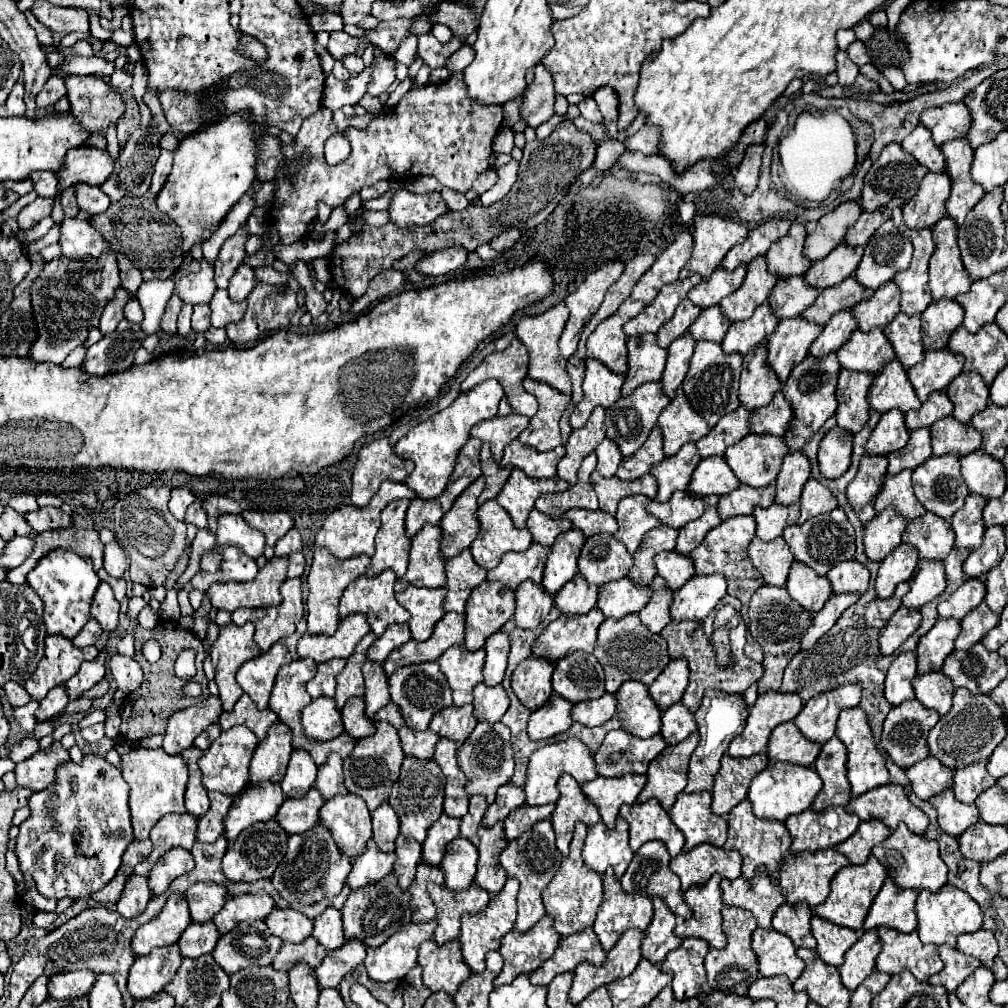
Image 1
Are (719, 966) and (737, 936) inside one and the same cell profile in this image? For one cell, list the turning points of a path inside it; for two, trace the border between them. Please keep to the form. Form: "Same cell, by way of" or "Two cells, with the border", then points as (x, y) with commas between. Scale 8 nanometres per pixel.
Same cell, by way of (729, 952)

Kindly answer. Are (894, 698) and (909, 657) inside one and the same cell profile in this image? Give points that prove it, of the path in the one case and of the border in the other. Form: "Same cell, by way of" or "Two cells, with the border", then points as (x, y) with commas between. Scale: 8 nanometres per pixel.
Same cell, by way of (897, 683)

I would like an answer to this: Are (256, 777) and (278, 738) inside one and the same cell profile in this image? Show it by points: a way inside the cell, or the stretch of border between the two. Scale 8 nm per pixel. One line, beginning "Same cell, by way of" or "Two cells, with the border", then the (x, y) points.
Same cell, by way of (263, 756)

